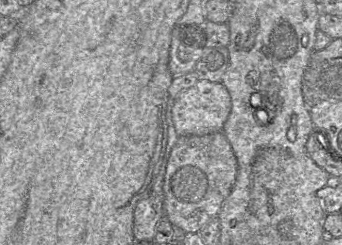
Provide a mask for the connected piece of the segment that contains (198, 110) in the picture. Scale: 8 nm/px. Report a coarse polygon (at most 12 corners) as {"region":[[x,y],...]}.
{"region":[[221,81],[173,99],[178,136],[220,132],[231,111]]}

